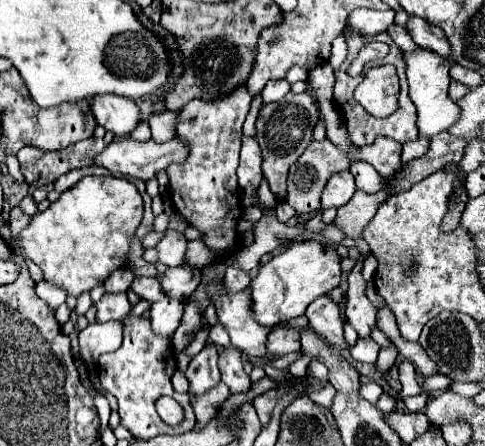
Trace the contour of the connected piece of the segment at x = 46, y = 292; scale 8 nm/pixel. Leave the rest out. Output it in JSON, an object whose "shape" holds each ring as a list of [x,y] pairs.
{"shape":[[[39,281],[37,283],[37,287],[35,287],[35,293],[37,293],[37,297],[39,299],[43,299],[51,309],[57,309],[59,305],[63,305],[65,303],[65,293],[63,293],[63,289],[57,289],[57,287],[53,287],[53,285],[47,285],[47,281]]]}

